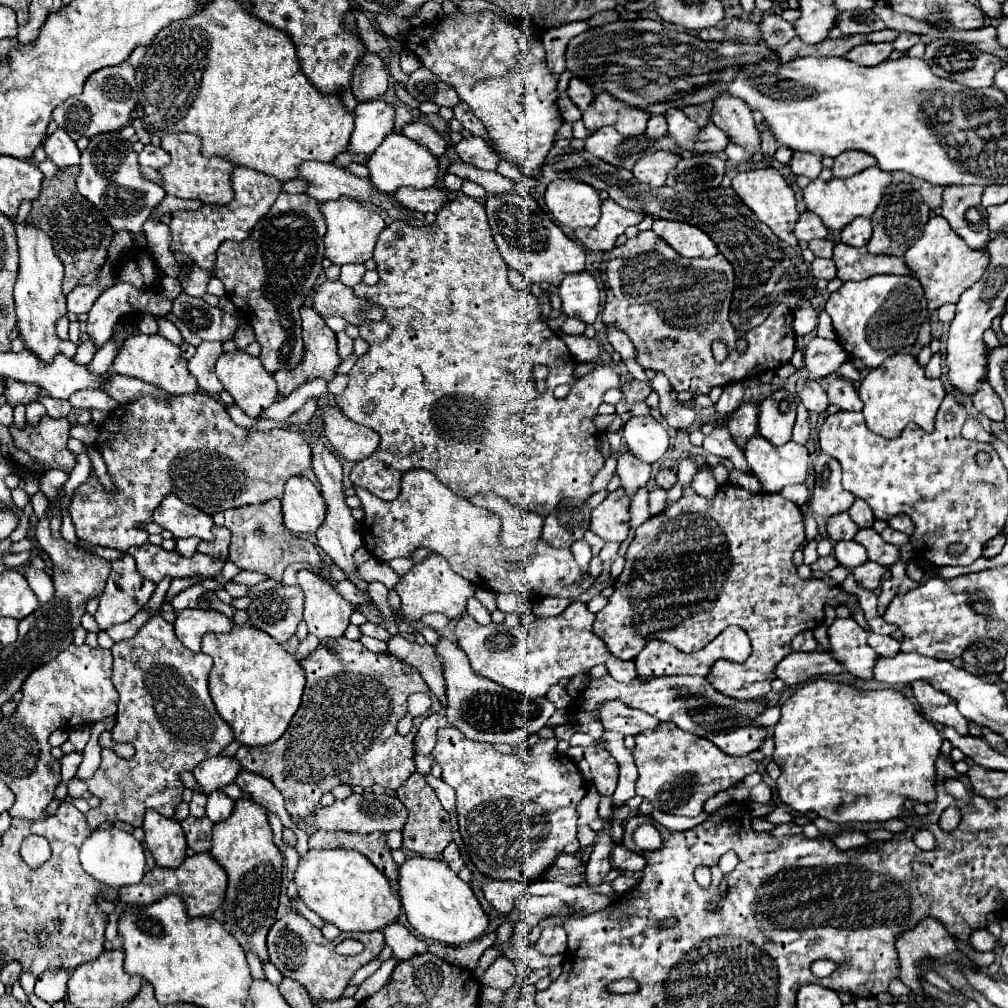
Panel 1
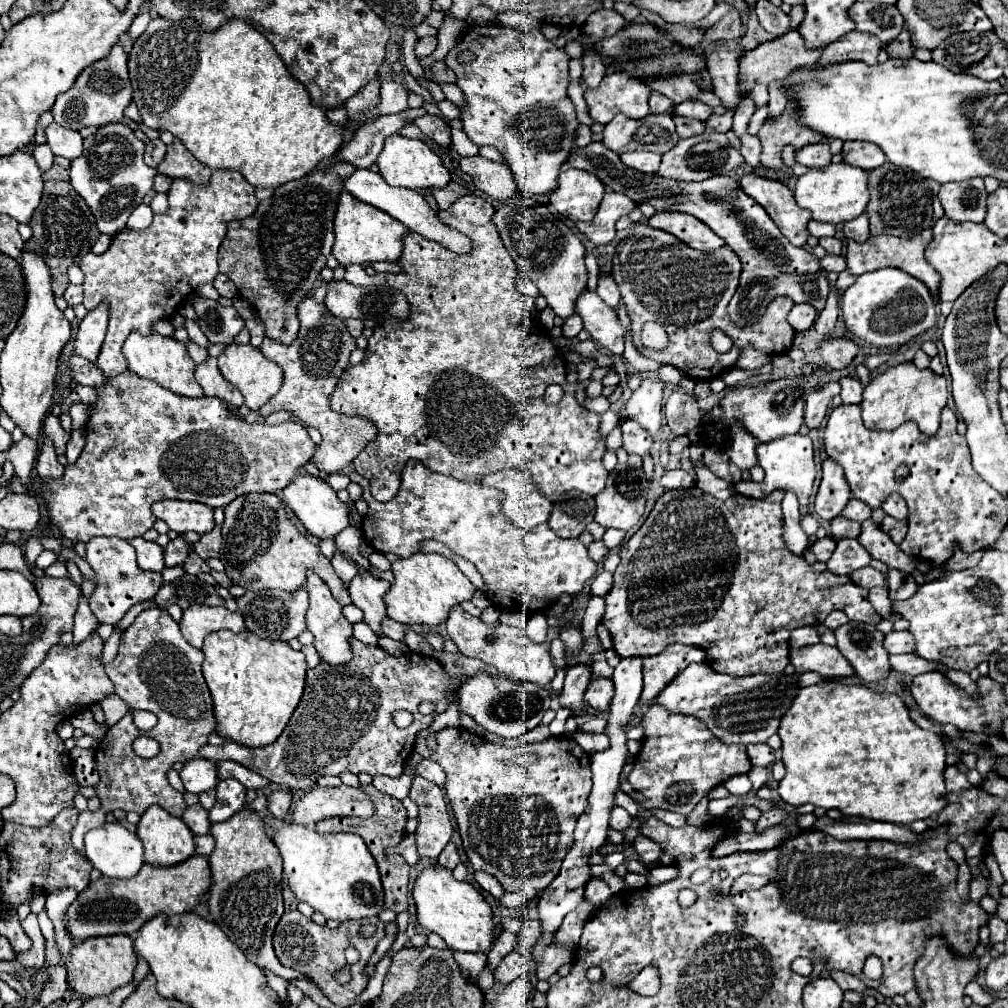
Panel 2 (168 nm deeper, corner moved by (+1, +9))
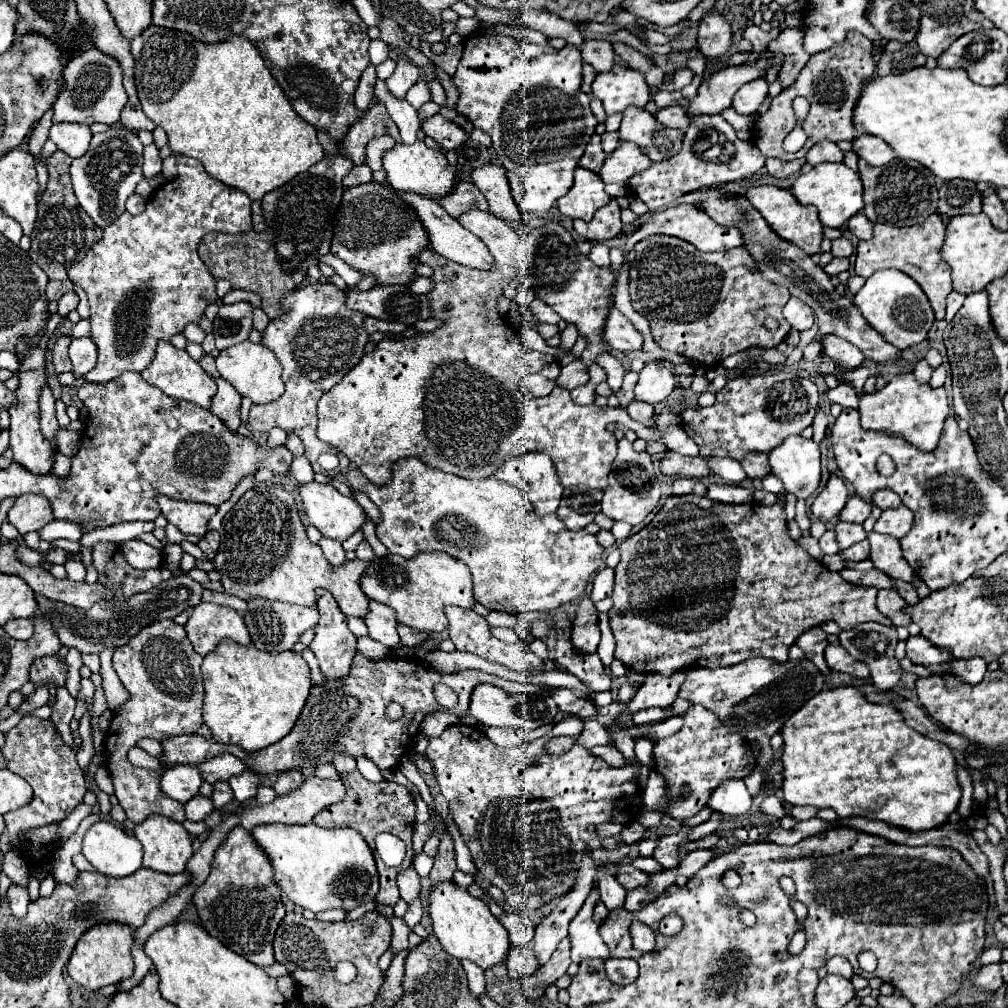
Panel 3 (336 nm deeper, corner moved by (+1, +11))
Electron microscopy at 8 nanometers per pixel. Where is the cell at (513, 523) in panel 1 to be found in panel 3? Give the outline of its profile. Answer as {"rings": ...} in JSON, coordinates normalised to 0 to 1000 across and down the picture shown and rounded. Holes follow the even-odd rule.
{"rings":[[[524,448],[506,454],[492,466],[490,472],[524,490],[536,512],[552,508],[558,496],[560,482],[556,480],[550,458],[544,450]]]}

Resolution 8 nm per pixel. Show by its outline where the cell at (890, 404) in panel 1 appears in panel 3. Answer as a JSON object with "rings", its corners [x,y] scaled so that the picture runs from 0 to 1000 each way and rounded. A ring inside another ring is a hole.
{"rings":[[[901,369],[887,373],[879,385],[867,391],[857,391],[851,409],[857,427],[891,433],[915,448],[927,448],[935,431],[935,421],[942,413],[942,401],[937,385],[927,387],[921,381],[911,381],[907,371]]]}

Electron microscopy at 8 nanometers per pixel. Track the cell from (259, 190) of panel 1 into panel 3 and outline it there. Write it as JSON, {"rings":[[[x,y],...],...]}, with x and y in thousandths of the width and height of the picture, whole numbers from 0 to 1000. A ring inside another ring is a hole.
{"rings":[[[175,155],[175,167],[177,175],[153,188],[141,212],[131,214],[123,210],[103,226],[103,236],[67,268],[67,276],[85,290],[91,310],[89,335],[97,345],[97,361],[83,373],[87,379],[103,381],[117,375],[121,369],[141,369],[151,359],[159,337],[167,339],[173,331],[181,331],[185,321],[196,319],[204,304],[216,298],[212,286],[214,278],[210,278],[210,272],[196,254],[196,240],[206,230],[236,232],[250,226],[250,200],[242,190],[222,187],[218,181],[208,179],[196,159]]]}

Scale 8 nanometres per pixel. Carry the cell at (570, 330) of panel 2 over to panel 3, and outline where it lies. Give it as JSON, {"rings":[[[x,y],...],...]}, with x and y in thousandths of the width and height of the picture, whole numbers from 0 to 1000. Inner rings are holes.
{"rings":[[[562,323],[562,327],[556,331],[556,345],[563,349],[563,347],[569,343],[571,335],[573,335],[573,329],[571,329],[571,325],[567,325],[567,323]]]}

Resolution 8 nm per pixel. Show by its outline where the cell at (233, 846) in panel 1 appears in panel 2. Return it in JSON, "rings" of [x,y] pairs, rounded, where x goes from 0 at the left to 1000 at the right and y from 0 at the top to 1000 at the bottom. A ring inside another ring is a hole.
{"rings":[[[240,802],[230,812],[210,817],[208,827],[214,833],[214,841],[208,847],[208,861],[210,861],[210,869],[212,869],[212,879],[208,881],[208,907],[210,907],[212,915],[244,946],[244,950],[248,954],[256,956],[258,960],[270,962],[272,966],[276,966],[284,972],[306,972],[306,974],[310,974],[302,966],[280,958],[278,952],[272,946],[272,940],[270,940],[272,921],[274,921],[278,909],[282,907],[282,899],[280,899],[280,851],[276,847],[274,837],[264,827],[264,815],[252,804]]]}

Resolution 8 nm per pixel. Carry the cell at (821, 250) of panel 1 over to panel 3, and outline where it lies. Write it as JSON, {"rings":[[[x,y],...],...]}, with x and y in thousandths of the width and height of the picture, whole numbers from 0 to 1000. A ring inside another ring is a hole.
{"rings":[[[831,236],[831,238],[825,238],[825,252],[827,254],[845,254],[845,250],[847,250],[847,244],[845,244],[845,240],[841,238],[841,236]]]}

